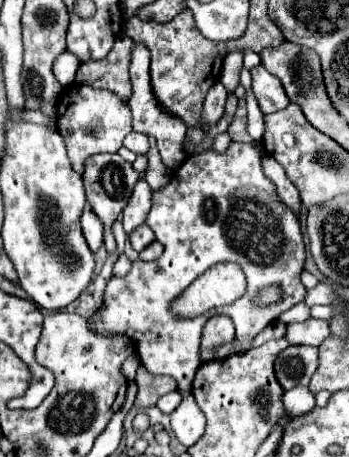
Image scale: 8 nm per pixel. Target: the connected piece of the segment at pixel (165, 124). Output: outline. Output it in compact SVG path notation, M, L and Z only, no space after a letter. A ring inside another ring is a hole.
M134 42L132 46L132 58L130 58L130 80L132 80L132 96L128 100L130 108L132 108L132 124L136 132L144 132L148 136L156 138L162 162L166 168L176 170L182 162L184 162L184 154L182 154L182 142L186 136L186 124L178 118L172 116L168 110L164 110L152 90L152 80L150 80L150 52L142 42Z

